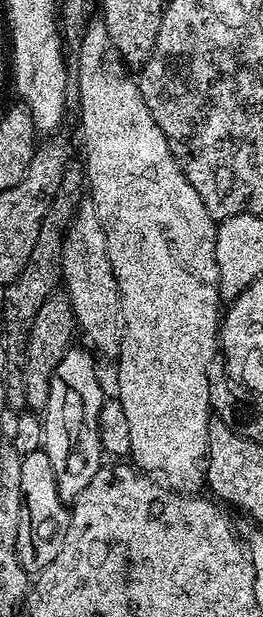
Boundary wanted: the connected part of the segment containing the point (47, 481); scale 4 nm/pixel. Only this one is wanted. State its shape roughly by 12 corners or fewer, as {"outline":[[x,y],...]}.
{"outline":[[45,449],[22,456],[16,537],[27,573],[64,545],[71,508]]}

